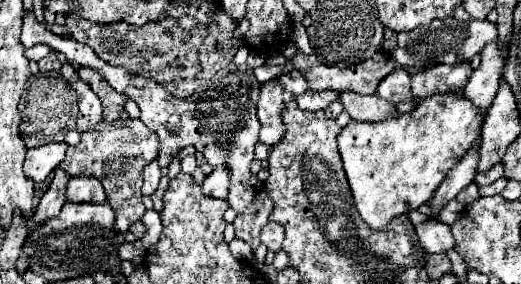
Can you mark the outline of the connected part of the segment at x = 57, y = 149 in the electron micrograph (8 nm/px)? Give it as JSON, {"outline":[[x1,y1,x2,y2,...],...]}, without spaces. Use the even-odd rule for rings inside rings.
{"outline":[[50,142,44,146,30,148,26,152,26,164,24,164,26,176,34,182,44,182,48,174,54,172,60,166,60,162,64,160,66,148,68,144,64,142]]}

